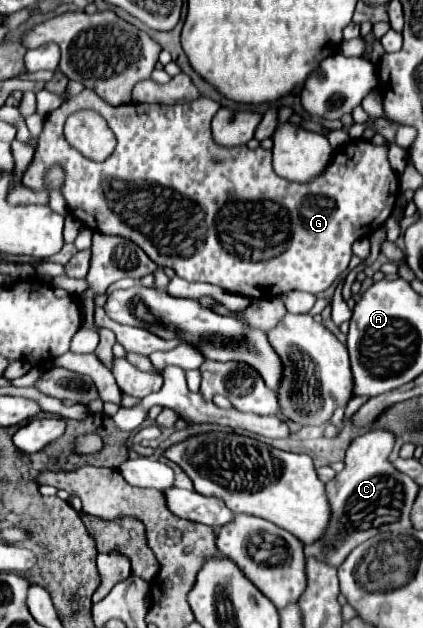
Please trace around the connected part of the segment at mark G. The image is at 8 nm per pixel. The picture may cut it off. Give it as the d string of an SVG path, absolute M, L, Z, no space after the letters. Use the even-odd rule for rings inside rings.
M83 89L77 97L69 99L67 103L63 103L59 109L55 109L53 113L49 113L45 117L43 131L39 135L39 147L37 147L37 153L35 153L31 165L25 171L23 185L29 187L29 189L37 189L37 191L47 189L47 181L45 181L47 171L51 167L55 167L55 165L61 165L63 171L65 171L65 181L63 181L61 193L65 197L69 213L75 215L75 219L81 225L89 227L91 231L101 231L101 233L107 233L107 235L121 235L121 237L127 237L127 239L135 241L151 257L153 263L157 263L161 267L165 267L165 265L171 267L185 281L211 283L211 285L221 287L227 293L245 295L249 299L255 299L255 295L257 297L273 299L273 297L279 297L279 295L289 293L289 291L307 291L307 293L321 293L321 291L325 291L347 269L349 259L351 259L351 245L353 245L353 241L369 237L379 227L383 227L383 223L391 217L391 213L395 209L395 201L397 201L397 193L399 193L399 177L391 169L391 165L387 161L387 145L373 145L373 143L363 141L363 139L351 141L349 145L345 145L345 147L335 151L333 161L329 163L329 167L325 169L325 173L321 177L317 177L315 181L311 181L307 185L299 185L299 183L291 183L291 181L281 179L281 177L275 175L275 171L271 167L271 151L265 151L261 147L257 151L251 151L245 145L241 145L241 147L217 145L213 141L213 137L211 137L211 117L217 113L217 109L219 109L219 105L215 101L203 99L203 97L191 101L191 103L175 103L175 105L165 105L165 103L129 103L129 105L111 107L111 105L103 103L91 89ZM75 109L95 109L95 111L101 111L101 115L105 117L105 121L109 123L111 131L117 137L117 149L113 151L113 155L109 159L105 159L101 163L91 161L91 159L83 157L79 151L75 151L75 147L71 147L65 141L63 125L65 125L65 119L71 113L75 113Z

